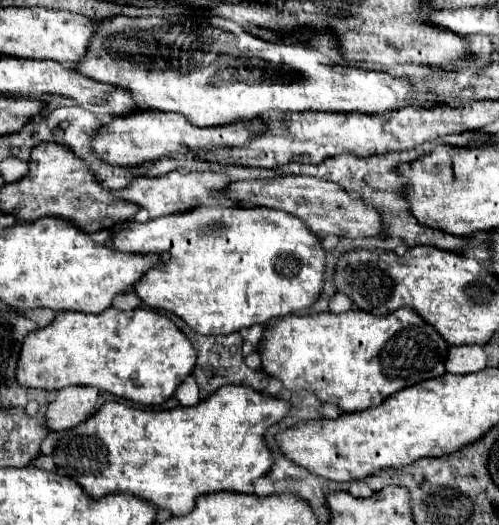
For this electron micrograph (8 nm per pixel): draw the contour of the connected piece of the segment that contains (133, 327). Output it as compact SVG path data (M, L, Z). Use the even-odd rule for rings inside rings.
M110 307L102 313L60 311L48 327L26 335L16 379L20 387L32 389L88 385L134 403L155 406L172 397L174 389L190 375L194 363L196 351L188 337L156 311L142 307L132 311Z

